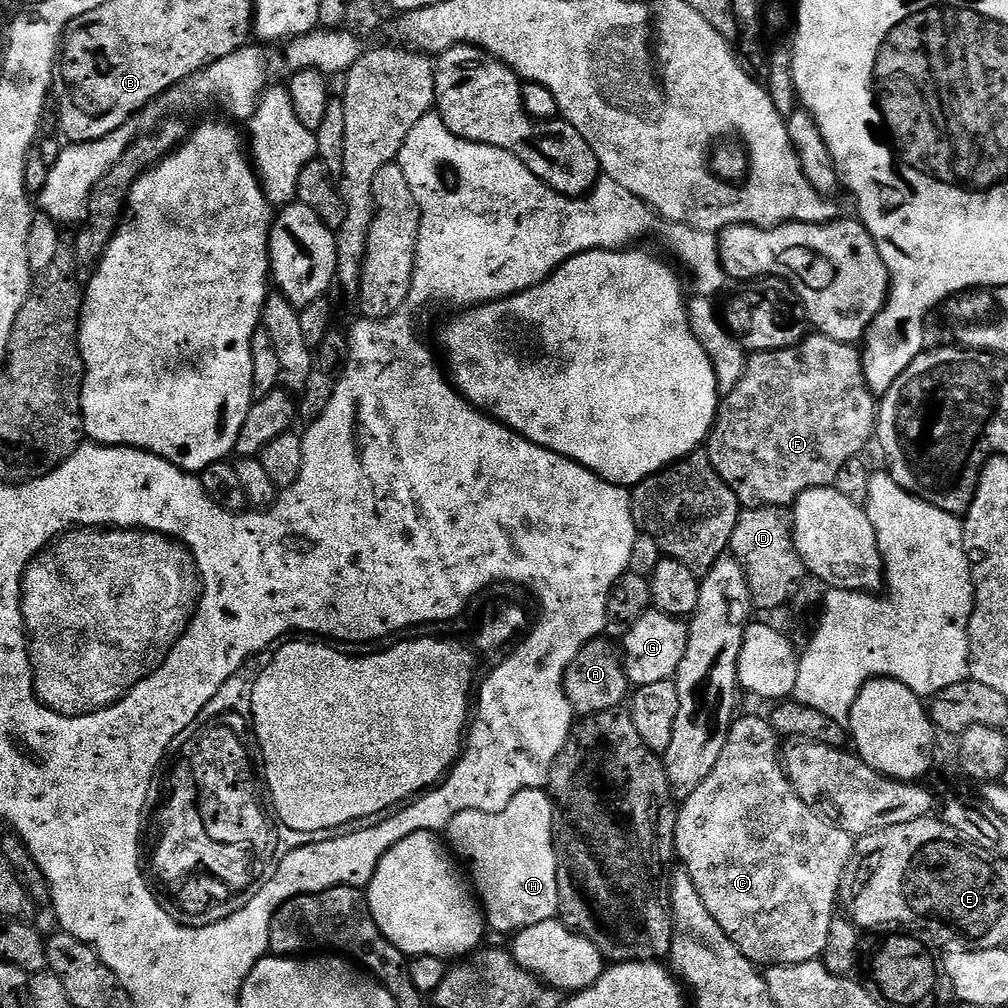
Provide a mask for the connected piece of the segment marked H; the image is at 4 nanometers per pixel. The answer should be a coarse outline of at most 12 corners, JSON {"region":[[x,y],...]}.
{"region":[[554,805],[454,814],[446,844],[491,931],[559,913]]}

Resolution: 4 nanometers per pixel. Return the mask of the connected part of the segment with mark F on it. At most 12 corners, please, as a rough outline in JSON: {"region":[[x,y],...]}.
{"region":[[857,345],[753,352],[706,451],[744,508],[873,443]]}

